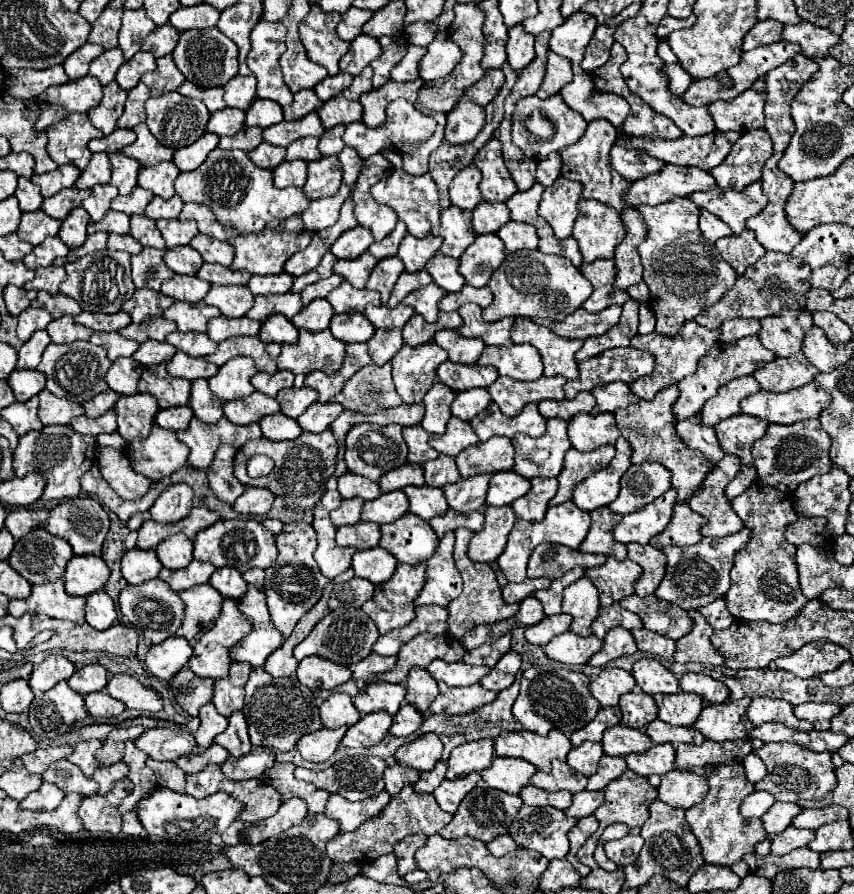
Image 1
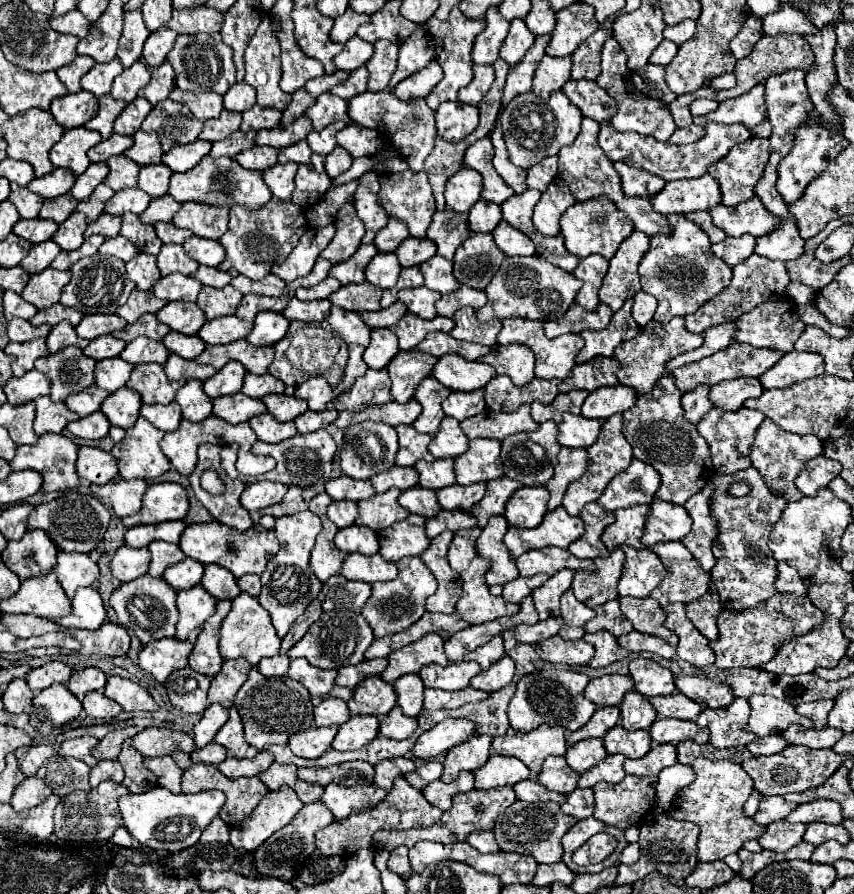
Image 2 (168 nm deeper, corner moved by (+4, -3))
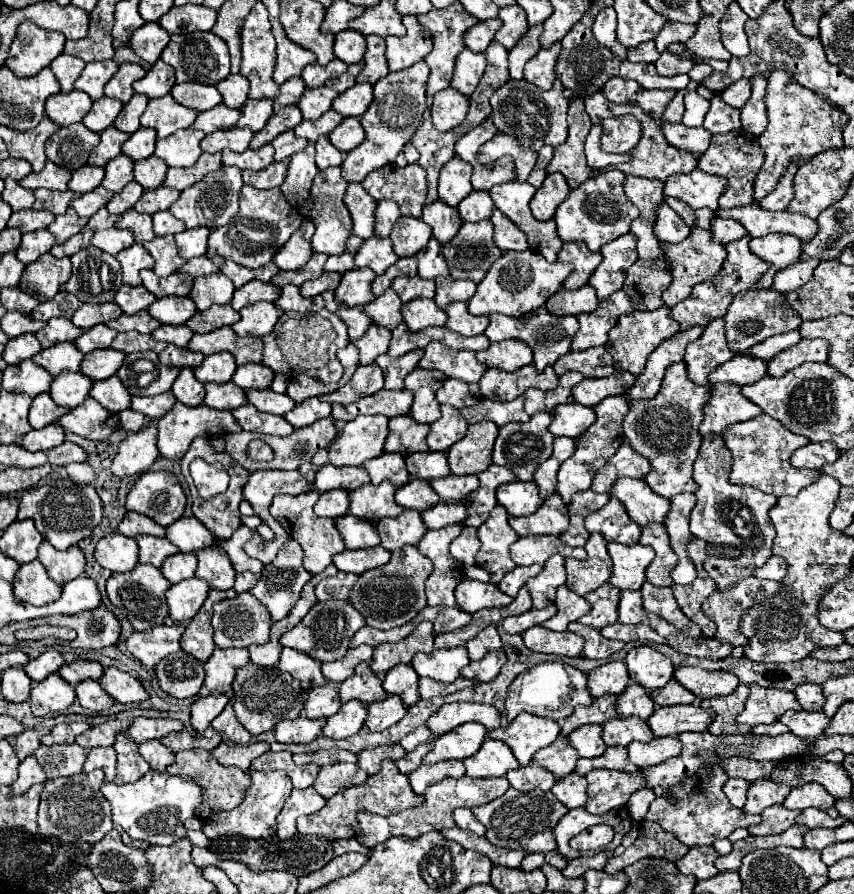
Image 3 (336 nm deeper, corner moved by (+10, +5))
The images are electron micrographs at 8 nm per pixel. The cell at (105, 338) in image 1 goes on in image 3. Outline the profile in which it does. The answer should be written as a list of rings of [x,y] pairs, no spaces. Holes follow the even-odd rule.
[[[99,324],[99,326],[93,326],[89,330],[85,330],[79,340],[75,340],[75,346],[87,354],[87,352],[93,352],[97,348],[109,348],[113,338],[117,336],[117,332],[113,332],[109,326],[105,324]]]

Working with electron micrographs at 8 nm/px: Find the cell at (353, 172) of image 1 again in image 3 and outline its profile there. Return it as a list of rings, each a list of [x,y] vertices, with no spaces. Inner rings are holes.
[[[321,138],[315,142],[315,150],[317,150],[317,168],[319,170],[327,170],[331,166],[339,166],[343,162],[343,154],[329,142],[329,138]]]

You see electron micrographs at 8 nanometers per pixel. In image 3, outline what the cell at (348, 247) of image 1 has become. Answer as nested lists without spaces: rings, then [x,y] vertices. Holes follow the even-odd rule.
[[[329,168],[315,176],[311,186],[311,196],[315,196],[315,208],[309,212],[309,218],[317,226],[313,234],[313,252],[323,254],[339,254],[345,252],[345,240],[351,236],[353,220],[349,216],[349,210],[343,204],[343,194],[347,190],[347,180],[341,176],[341,168]]]

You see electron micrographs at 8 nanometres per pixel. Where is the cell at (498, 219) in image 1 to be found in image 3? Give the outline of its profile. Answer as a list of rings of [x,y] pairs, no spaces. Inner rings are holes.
[[[473,190],[467,198],[461,200],[461,204],[457,206],[463,222],[481,222],[481,220],[489,220],[495,204],[489,196],[489,192],[477,192]]]

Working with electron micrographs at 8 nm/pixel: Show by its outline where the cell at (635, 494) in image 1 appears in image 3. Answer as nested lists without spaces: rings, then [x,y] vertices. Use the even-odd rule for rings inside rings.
[[[623,444],[609,460],[607,464],[597,472],[595,480],[593,480],[593,486],[591,490],[593,492],[599,492],[599,494],[609,494],[609,490],[613,488],[613,484],[619,480],[619,478],[645,478],[651,470],[651,462],[633,452],[633,448],[629,444]]]

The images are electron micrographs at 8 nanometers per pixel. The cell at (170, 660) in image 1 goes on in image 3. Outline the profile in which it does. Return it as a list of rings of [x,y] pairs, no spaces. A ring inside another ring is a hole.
[[[161,624],[145,632],[133,632],[127,638],[127,650],[147,668],[155,668],[159,660],[181,648],[179,638],[183,630],[181,624]]]

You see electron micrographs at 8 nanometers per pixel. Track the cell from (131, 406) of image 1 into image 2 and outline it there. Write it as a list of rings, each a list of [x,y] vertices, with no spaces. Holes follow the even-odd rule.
[[[119,388],[119,392],[109,394],[109,398],[101,404],[101,412],[109,418],[113,426],[131,428],[139,418],[141,396],[129,388]]]

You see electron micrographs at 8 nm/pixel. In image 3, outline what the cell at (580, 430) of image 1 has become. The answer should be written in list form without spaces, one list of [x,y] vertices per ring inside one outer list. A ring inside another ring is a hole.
[[[561,404],[553,412],[553,422],[549,426],[549,432],[553,436],[567,436],[577,438],[581,436],[591,424],[595,422],[595,414],[591,408],[581,404]]]

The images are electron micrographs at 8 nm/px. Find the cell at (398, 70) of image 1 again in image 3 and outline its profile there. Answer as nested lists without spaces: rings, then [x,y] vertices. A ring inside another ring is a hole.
[[[403,16],[403,26],[407,28],[407,34],[403,38],[399,36],[387,36],[387,60],[389,60],[389,70],[403,70],[419,60],[433,48],[431,34],[427,28],[423,28],[417,22],[417,16]]]

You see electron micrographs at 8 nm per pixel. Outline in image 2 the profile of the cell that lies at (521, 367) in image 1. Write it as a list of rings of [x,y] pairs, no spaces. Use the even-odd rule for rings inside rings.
[[[495,344],[491,352],[479,362],[485,362],[497,370],[497,374],[507,374],[513,384],[523,386],[533,380],[533,352],[523,344],[511,344],[511,346],[499,346]]]

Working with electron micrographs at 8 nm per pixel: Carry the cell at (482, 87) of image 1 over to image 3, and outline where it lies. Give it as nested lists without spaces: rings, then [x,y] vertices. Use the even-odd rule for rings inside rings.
[[[463,50],[457,56],[457,64],[455,64],[455,76],[451,80],[451,86],[455,90],[459,90],[465,96],[471,96],[475,86],[479,84],[483,72],[487,66],[487,58],[483,54],[473,54],[471,50]]]

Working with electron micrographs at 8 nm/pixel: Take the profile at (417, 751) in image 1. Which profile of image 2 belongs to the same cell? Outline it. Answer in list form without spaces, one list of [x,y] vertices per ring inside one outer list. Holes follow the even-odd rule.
[[[447,718],[431,730],[423,732],[411,754],[415,758],[435,758],[437,754],[465,742],[469,736],[475,734],[475,730],[477,724],[467,718]]]

